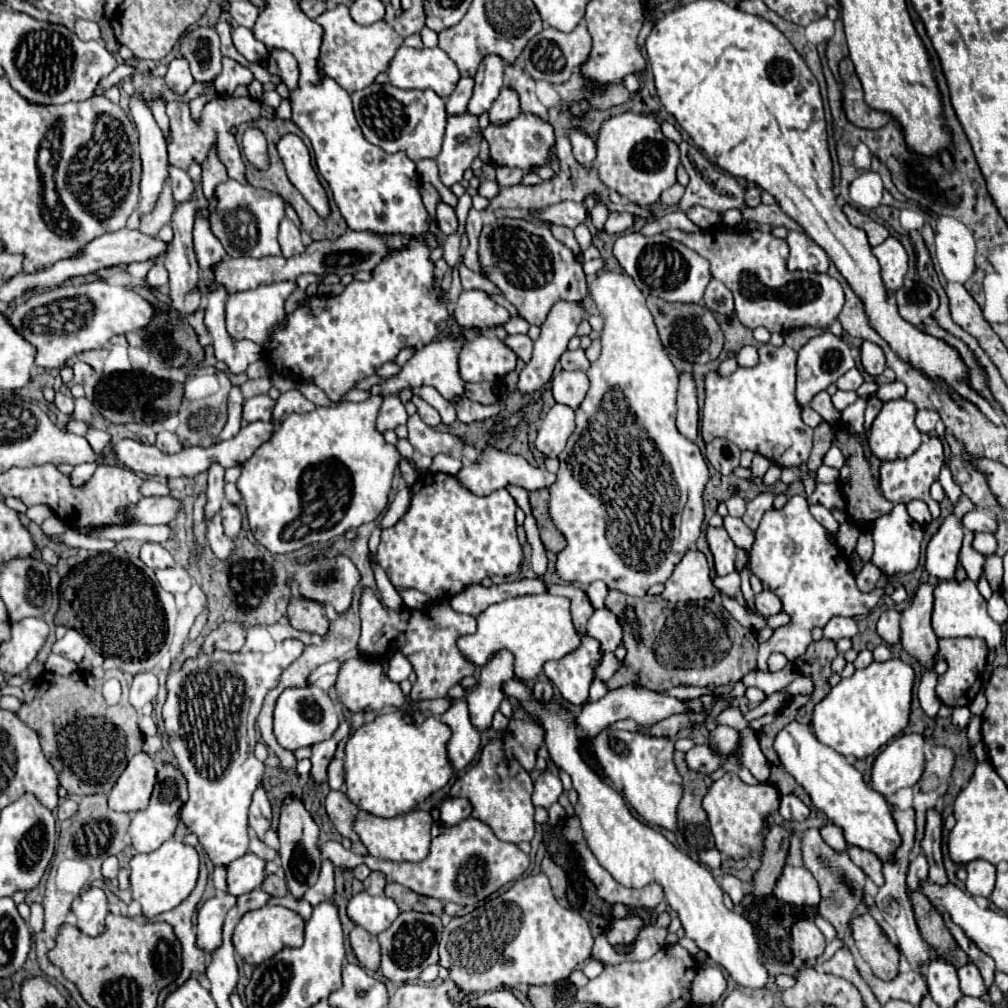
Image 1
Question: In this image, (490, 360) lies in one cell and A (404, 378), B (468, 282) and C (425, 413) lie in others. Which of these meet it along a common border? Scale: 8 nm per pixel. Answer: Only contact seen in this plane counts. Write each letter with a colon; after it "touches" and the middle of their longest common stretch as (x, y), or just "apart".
A: touches (458, 363)
B: apart
C: apart

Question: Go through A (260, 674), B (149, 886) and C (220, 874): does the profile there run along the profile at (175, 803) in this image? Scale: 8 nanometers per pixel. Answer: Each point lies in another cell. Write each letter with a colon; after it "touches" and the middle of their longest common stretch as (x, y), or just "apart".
A: touches (185, 781)
B: touches (157, 848)
C: apart

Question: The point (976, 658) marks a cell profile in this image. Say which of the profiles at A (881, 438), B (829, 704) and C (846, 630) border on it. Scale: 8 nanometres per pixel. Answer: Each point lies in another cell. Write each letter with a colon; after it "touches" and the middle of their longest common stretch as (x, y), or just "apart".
A: apart
B: apart
C: apart

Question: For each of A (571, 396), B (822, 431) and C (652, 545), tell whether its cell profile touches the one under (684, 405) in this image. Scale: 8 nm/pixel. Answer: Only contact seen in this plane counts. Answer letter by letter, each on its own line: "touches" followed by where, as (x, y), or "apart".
A: apart
B: apart
C: touches (676, 413)

